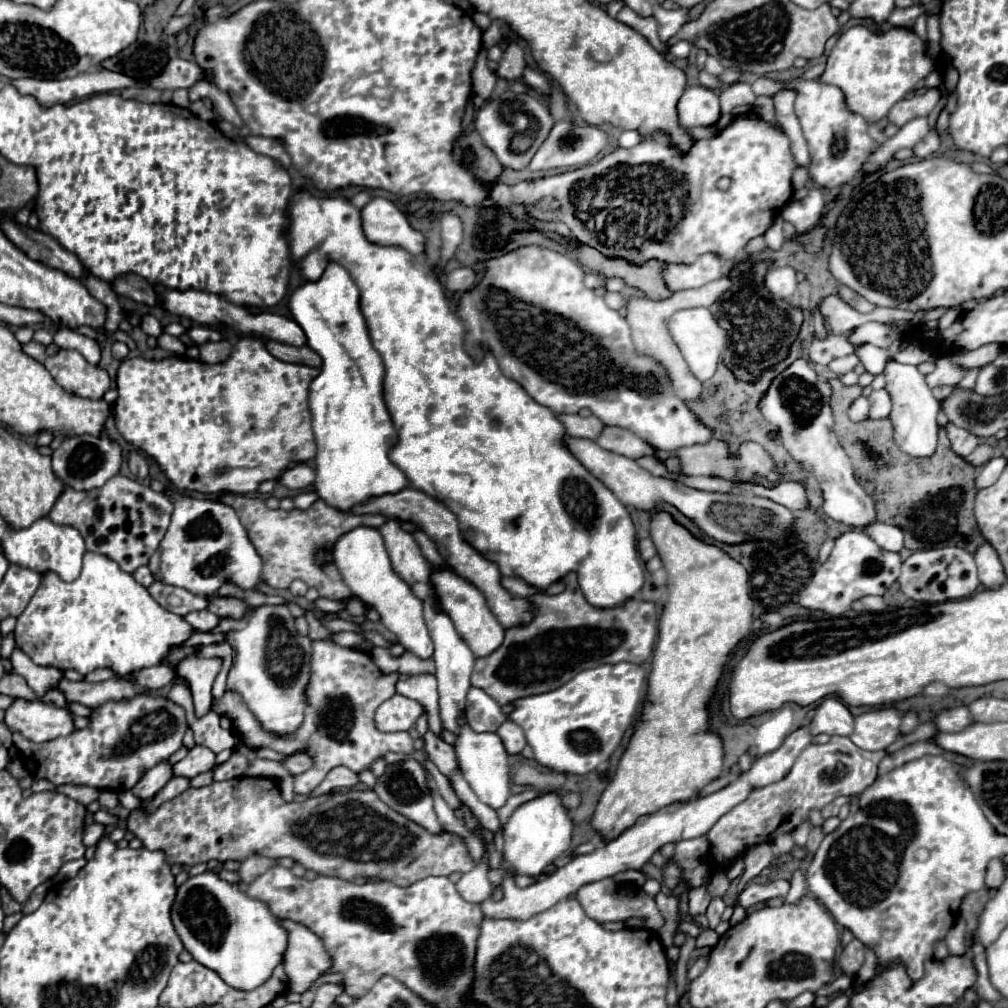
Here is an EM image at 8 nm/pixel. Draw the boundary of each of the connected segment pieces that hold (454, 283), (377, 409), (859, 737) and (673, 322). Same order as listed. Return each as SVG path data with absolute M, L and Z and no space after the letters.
M460 267L454 269L448 279L446 279L446 289L454 291L454 293L464 293L468 289L472 289L476 283L476 273L472 267Z
M328 261L318 281L304 281L288 299L292 319L302 327L306 345L322 359L318 377L310 383L310 413L316 439L316 493L320 499L350 511L354 503L386 491L402 491L408 479L388 459L388 449L396 443L398 433L384 403L382 379L384 365L372 347L364 315L360 311L360 291L348 271Z
M872 709L856 717L852 743L866 751L886 749L900 735L900 721L896 709Z
M696 307L696 309L682 309L676 311L670 319L668 319L668 331L674 339L674 343L678 345L678 349L682 351L682 357L686 359L692 375L700 381L706 381L714 375L718 363L720 363L720 355L728 345L728 335L726 331L718 325L718 321L712 317L712 313L706 307Z

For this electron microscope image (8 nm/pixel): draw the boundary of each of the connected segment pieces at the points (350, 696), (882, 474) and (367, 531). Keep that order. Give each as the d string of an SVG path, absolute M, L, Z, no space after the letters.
M316 639L316 641L312 641L310 681L308 681L306 691L304 691L306 699L308 699L308 707L304 709L304 721L302 721L302 725L294 733L272 735L272 733L264 731L260 727L260 723L254 719L254 715L248 709L248 705L242 701L242 695L236 693L236 691L230 691L230 689L224 691L222 699L216 699L216 697L212 699L212 711L218 713L220 717L230 719L232 731L250 749L268 747L268 749L274 749L280 755L296 755L300 751L306 751L312 757L312 767L308 771L304 771L304 773L294 777L294 791L300 793L300 795L308 795L312 789L316 789L322 783L322 779L326 777L326 773L332 767L344 765L344 767L352 769L354 773L358 773L362 769L368 769L376 757L384 757L388 751L396 751L396 753L412 753L414 751L414 743L412 743L412 737L408 733L382 733L374 725L374 711L386 699L396 695L396 683L398 683L398 673L382 673L366 651L340 647L340 645L336 645L332 641L326 641L326 639Z
M830 379L830 385L834 433L854 465L858 483L874 499L876 519L900 527L904 531L904 545L912 551L956 545L974 553L984 539L972 513L976 495L974 479L982 467L974 467L956 455L944 429L940 429L938 451L930 459L910 459L908 455L902 455L902 451L894 447L888 419L866 419L860 423L848 419L848 407L862 395L862 387L844 387L838 379Z
M360 525L344 535L340 535L332 547L332 557L338 573L350 591L360 597L368 607L380 613L380 621L392 631L398 641L406 647L406 651L414 653L420 659L430 659L434 653L432 639L428 635L428 627L424 621L424 601L414 595L412 587L392 569L388 551L384 547L382 535L374 527Z

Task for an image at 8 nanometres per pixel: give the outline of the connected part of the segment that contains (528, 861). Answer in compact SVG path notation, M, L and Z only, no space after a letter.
M556 793L536 797L520 805L504 825L504 861L516 875L540 875L548 863L568 853L572 843L572 827L574 825Z

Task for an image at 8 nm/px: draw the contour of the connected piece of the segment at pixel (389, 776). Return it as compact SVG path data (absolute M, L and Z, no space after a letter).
M406 759L406 761L400 761L400 763L386 765L384 775L376 779L374 791L388 807L394 807L394 811L398 811L400 815L406 815L408 819L414 819L414 823L426 827L430 833L436 833L436 835L442 833L442 827L436 819L434 807L432 807L434 801L432 801L432 795L430 795L428 779L426 779L426 769L416 759Z

